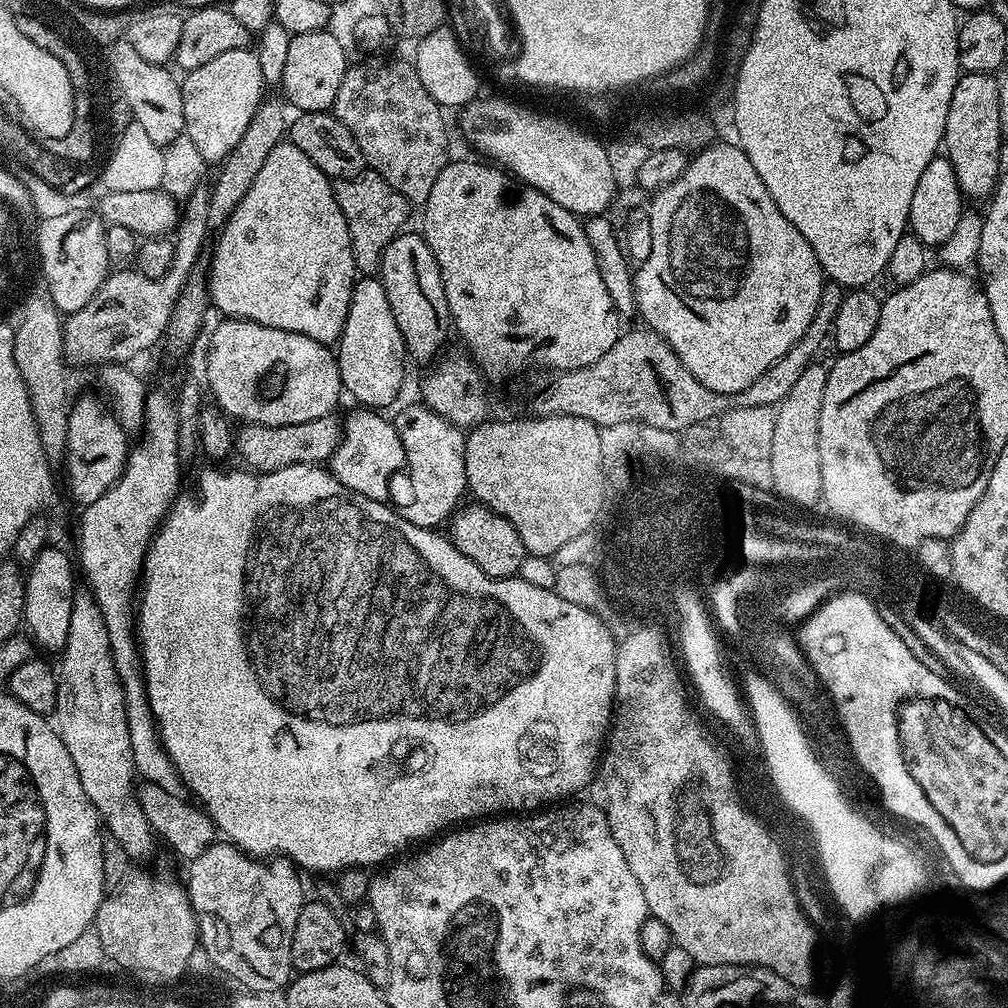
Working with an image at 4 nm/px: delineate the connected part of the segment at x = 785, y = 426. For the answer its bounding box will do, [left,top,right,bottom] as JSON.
[767,362,829,504]

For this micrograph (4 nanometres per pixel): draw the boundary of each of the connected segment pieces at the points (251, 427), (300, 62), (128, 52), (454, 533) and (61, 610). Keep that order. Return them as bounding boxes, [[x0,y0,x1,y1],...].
[[238,414,342,472],[282,30,350,113],[109,38,185,148],[446,502,526,580],[24,546,78,654]]

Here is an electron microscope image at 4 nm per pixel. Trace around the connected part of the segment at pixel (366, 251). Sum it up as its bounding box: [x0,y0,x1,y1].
[332,170,410,278]

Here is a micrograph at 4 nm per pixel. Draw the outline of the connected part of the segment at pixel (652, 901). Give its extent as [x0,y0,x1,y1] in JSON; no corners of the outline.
[590,628,818,990]

